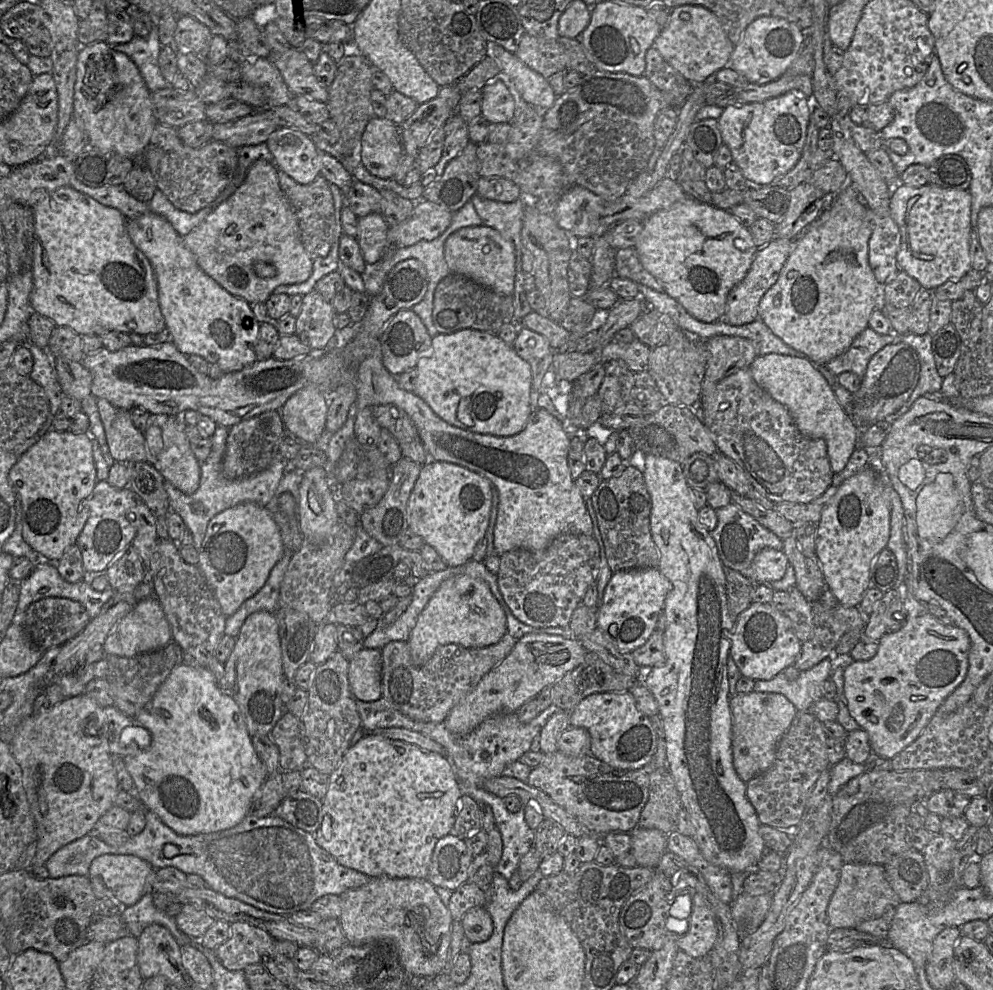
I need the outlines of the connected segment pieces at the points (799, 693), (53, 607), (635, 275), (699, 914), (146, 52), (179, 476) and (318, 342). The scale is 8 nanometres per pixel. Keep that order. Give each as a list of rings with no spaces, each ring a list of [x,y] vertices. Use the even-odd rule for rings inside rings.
[[[833,656],[827,658],[813,666],[809,670],[800,671],[799,676],[795,680],[789,680],[784,670],[778,673],[770,680],[754,681],[755,692],[773,692],[784,695],[797,709],[798,712],[808,712],[809,708],[822,698],[823,683],[830,678],[831,672],[835,667]]]
[[[45,597],[28,606],[23,626],[41,649],[49,649],[60,647],[79,634],[90,620],[80,602],[65,597]]]
[[[633,247],[616,250],[615,275],[648,286],[657,292],[665,292],[659,281],[643,267]]]
[[[694,894],[688,930],[676,941],[678,949],[693,958],[701,958],[712,950],[717,934],[715,917],[706,899]]]
[[[158,20],[148,36],[134,36],[128,43],[110,46],[134,62],[150,92],[170,86],[162,76],[158,62],[162,48],[159,41]]]
[[[183,413],[162,416],[161,423],[163,447],[154,466],[177,489],[193,494],[200,485],[201,463],[193,454],[185,434],[188,424],[183,419]]]
[[[315,289],[302,297],[300,314],[296,317],[296,335],[312,351],[325,351],[335,335],[338,313]]]

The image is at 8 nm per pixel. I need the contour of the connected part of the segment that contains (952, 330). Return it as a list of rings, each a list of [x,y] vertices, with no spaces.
[[[953,324],[939,330],[932,338],[932,351],[938,374],[944,377],[954,372],[961,353],[961,337]]]

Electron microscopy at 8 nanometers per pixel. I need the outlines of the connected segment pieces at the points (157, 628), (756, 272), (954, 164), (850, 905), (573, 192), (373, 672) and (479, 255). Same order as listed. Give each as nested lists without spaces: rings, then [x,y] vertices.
[[[151,595],[139,600],[133,609],[118,622],[107,636],[102,647],[106,655],[132,657],[160,649],[171,641],[172,630],[165,612],[159,600],[154,595]]]
[[[774,237],[759,248],[750,270],[744,279],[730,291],[723,320],[730,325],[740,326],[751,323],[759,317],[759,303],[764,294],[776,283],[793,247],[795,240]]]
[[[948,154],[934,161],[929,167],[929,183],[949,190],[968,190],[971,171],[959,155]]]
[[[844,863],[838,885],[828,905],[828,923],[831,929],[855,929],[862,921],[877,919],[886,912],[892,912],[900,903],[899,897],[886,880],[884,866],[869,863]]]
[[[574,184],[564,192],[554,213],[557,224],[577,237],[594,237],[605,201],[589,189]]]
[[[362,648],[349,661],[348,681],[357,700],[376,701],[381,695],[382,657],[380,650]]]
[[[465,227],[453,233],[445,243],[445,260],[450,273],[464,275],[499,294],[513,295],[516,255],[512,242],[491,227]]]

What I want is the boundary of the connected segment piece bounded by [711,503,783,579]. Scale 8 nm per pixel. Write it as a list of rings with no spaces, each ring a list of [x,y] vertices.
[[[730,503],[716,509],[717,525],[711,536],[714,539],[719,557],[725,569],[738,571],[751,579],[751,566],[756,554],[764,548],[783,549],[783,540],[762,526],[755,518],[745,513],[738,505]]]

